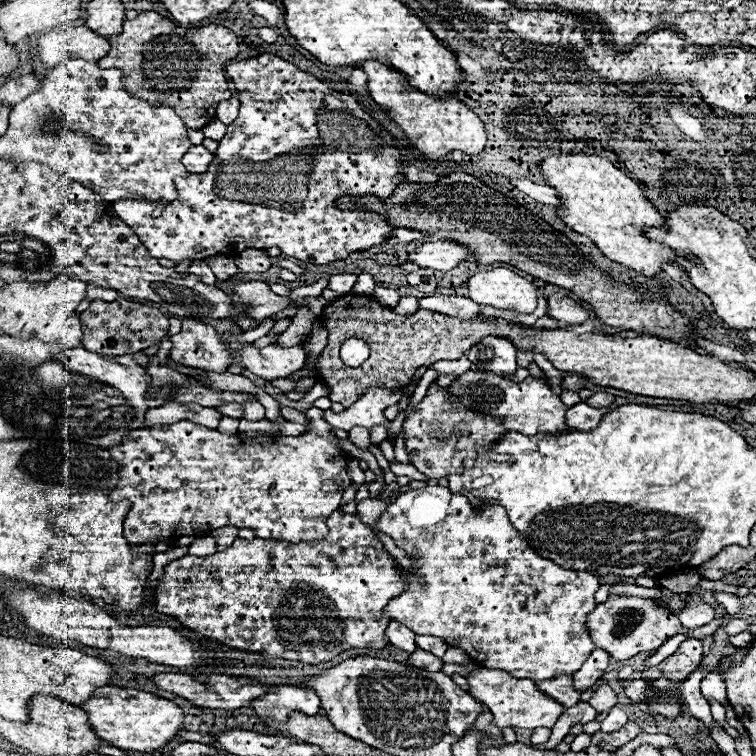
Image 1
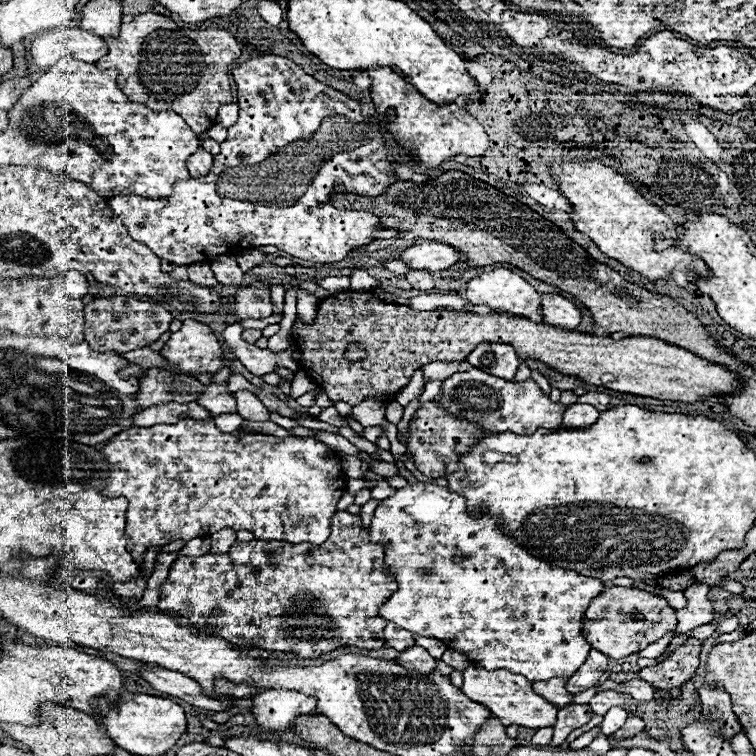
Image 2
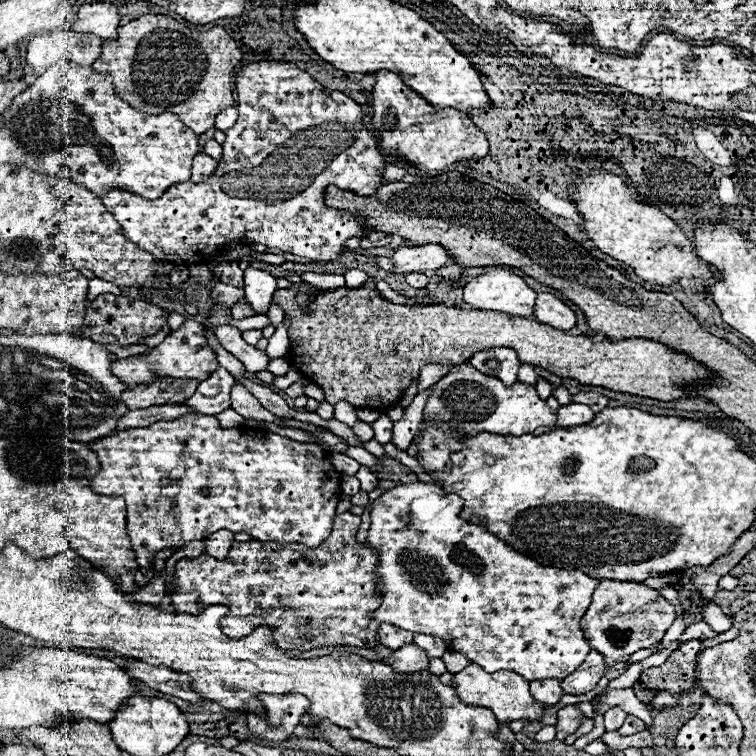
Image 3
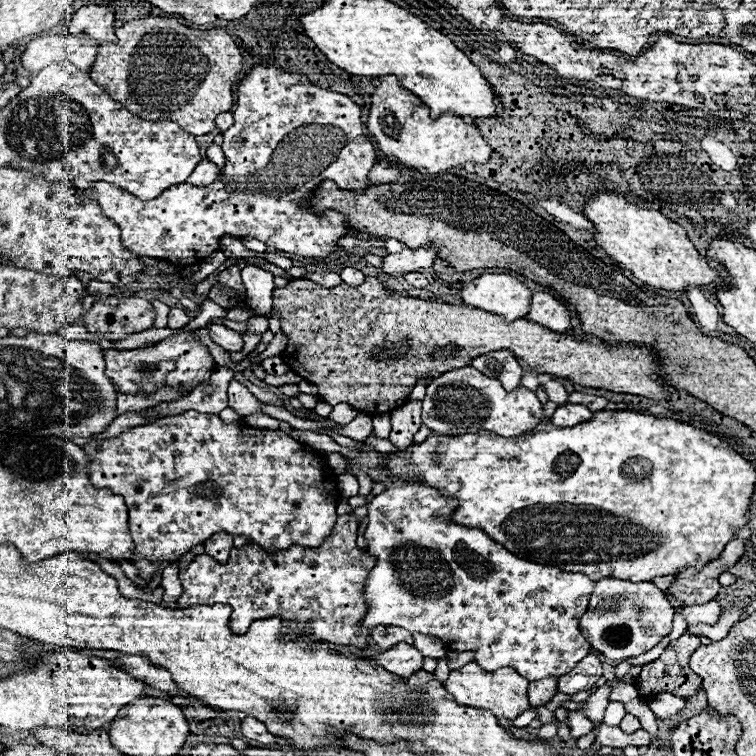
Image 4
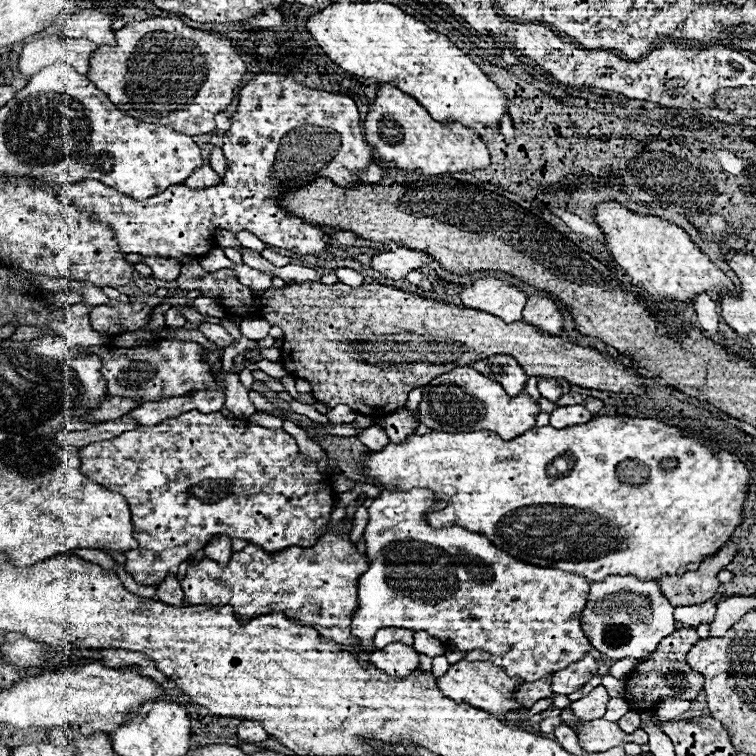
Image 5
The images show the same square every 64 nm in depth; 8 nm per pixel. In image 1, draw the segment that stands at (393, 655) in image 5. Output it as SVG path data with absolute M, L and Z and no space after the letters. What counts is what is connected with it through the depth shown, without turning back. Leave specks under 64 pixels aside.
M416 648L410 656L408 656L408 666L414 666L414 668L422 668L422 670L428 670L428 672L438 672L442 668L442 658L436 658L432 656L430 652L424 652L420 648Z

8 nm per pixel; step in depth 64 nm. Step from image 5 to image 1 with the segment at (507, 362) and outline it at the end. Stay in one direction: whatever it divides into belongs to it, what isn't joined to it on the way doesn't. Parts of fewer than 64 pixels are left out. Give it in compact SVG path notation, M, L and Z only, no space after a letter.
M494 336L488 340L482 340L480 344L472 346L468 350L468 360L476 364L484 372L492 374L514 374L516 364L516 346L510 340L496 340Z

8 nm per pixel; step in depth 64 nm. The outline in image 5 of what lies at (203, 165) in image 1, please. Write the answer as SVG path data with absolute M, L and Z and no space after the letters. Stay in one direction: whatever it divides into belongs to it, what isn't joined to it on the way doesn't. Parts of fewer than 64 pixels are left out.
M204 164L204 166L202 166L200 170L196 170L184 184L186 184L188 188L192 188L192 190L202 190L202 188L220 184L220 176L212 170L212 166Z

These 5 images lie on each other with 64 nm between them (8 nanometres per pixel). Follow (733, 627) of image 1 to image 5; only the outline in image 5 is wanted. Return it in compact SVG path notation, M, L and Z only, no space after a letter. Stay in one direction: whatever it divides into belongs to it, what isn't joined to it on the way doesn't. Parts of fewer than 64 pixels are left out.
M708 600L702 604L694 604L694 606L678 606L674 612L674 620L688 624L688 626L698 626L704 622L712 622L716 614L716 602Z

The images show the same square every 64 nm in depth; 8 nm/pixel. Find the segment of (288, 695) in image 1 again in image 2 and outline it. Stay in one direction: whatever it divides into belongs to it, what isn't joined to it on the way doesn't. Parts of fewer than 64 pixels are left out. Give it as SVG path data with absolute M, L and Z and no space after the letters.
M260 692L252 698L252 714L256 726L262 730L288 732L294 718L312 714L316 710L314 696L304 696L300 692Z

